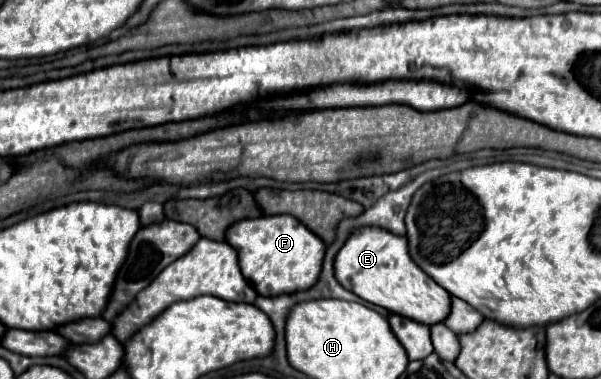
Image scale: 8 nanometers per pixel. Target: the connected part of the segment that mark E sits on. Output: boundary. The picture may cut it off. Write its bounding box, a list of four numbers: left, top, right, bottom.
[334,226,450,324]

